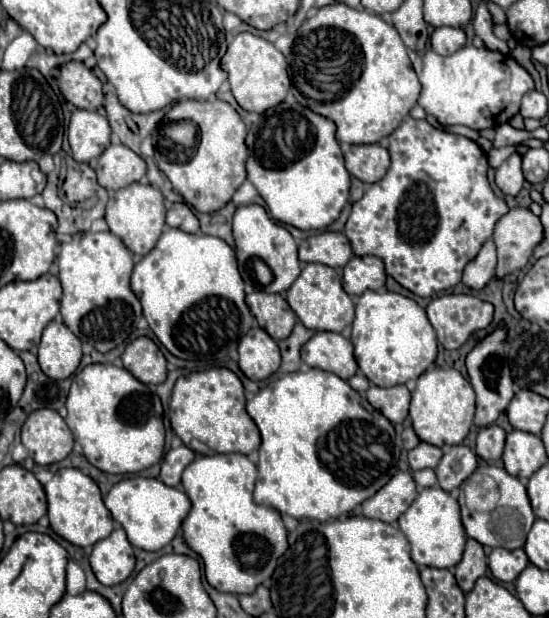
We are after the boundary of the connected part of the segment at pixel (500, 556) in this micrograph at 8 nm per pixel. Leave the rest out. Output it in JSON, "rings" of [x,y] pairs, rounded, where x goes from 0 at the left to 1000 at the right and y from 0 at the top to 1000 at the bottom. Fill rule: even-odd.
{"rings":[[[898,887],[898,893],[891,896],[894,929],[913,942],[934,942],[960,913],[964,913],[964,903],[953,887],[942,887],[942,890]]]}

